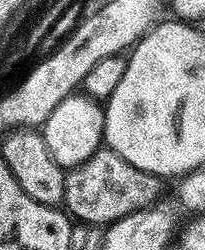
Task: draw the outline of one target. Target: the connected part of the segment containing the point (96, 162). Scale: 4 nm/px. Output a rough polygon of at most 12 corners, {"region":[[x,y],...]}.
{"region":[[108,146],[65,173],[63,208],[108,226],[162,199],[162,177]]}

